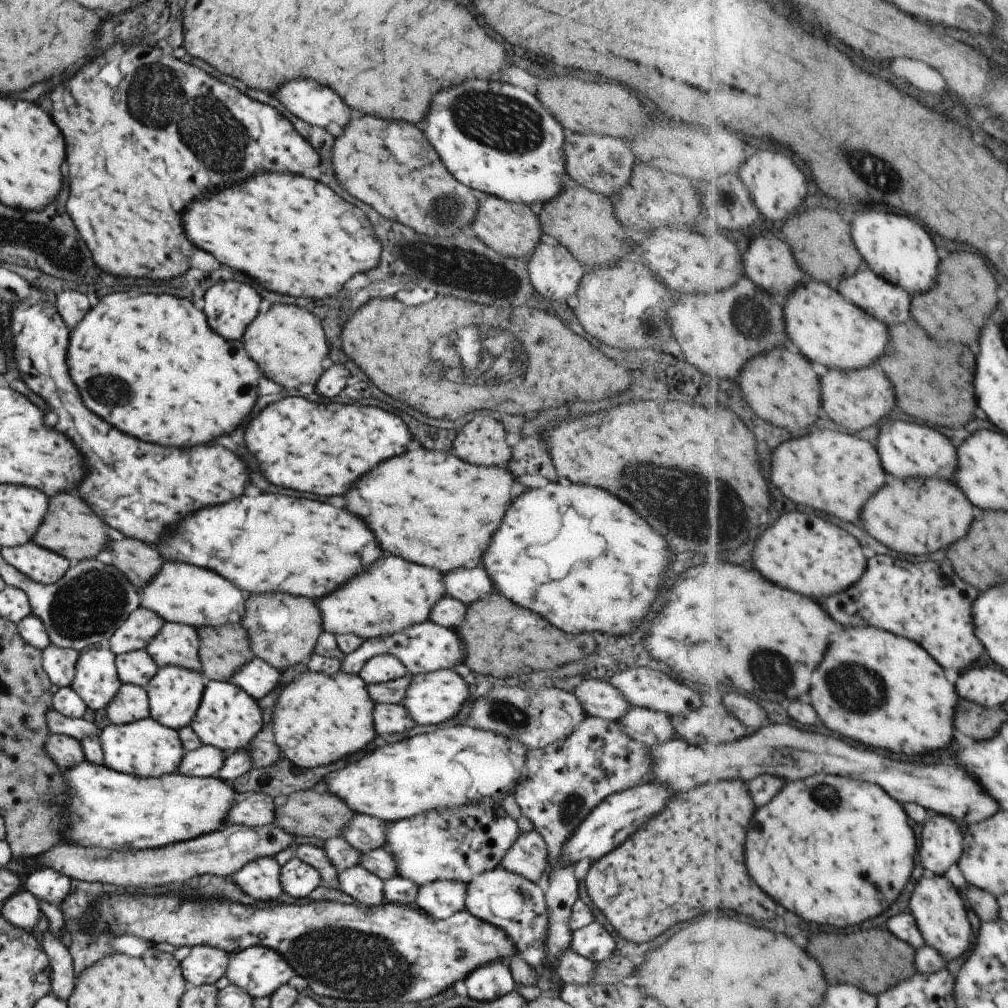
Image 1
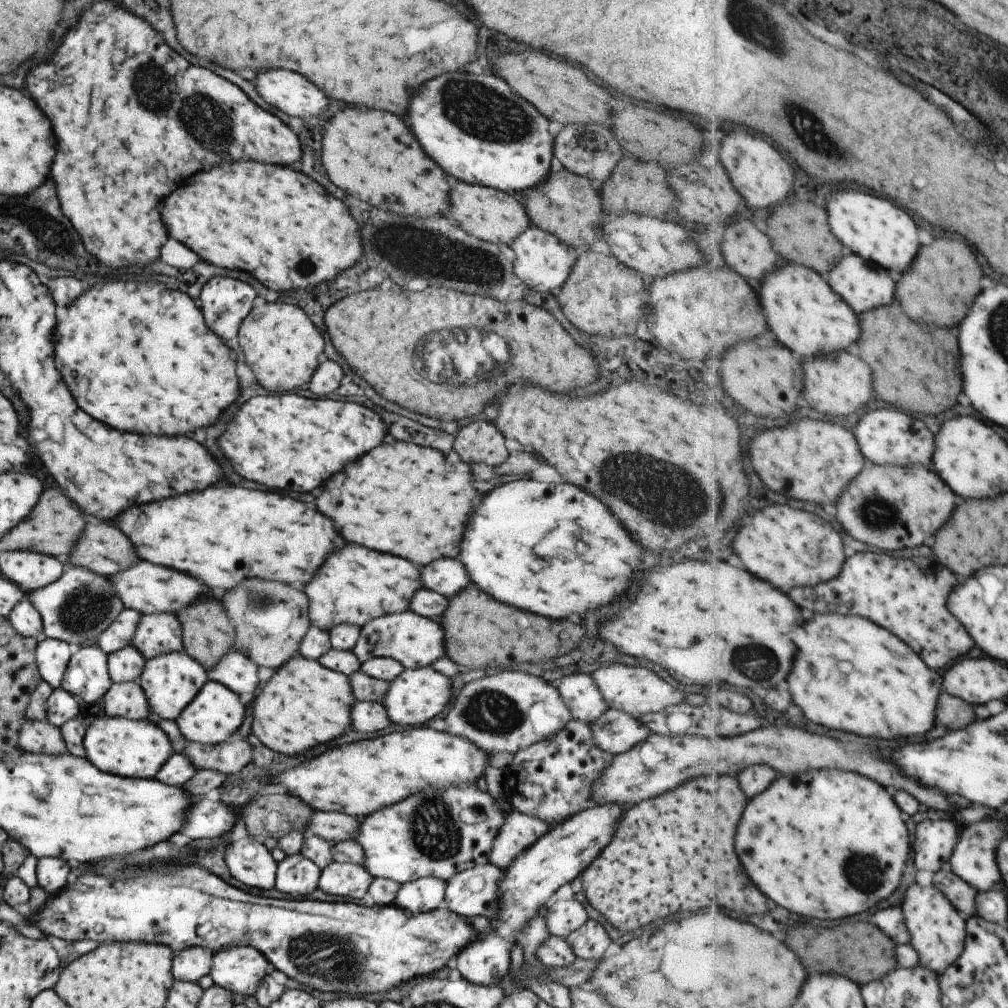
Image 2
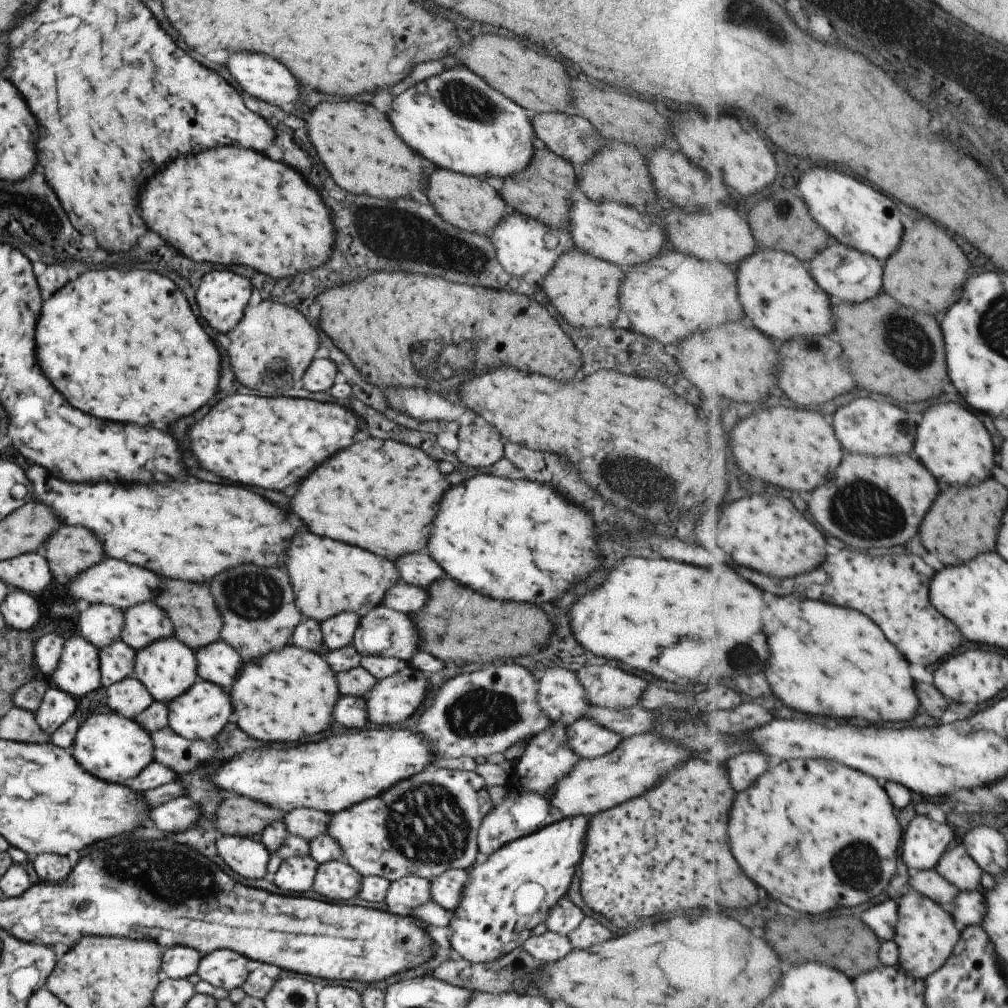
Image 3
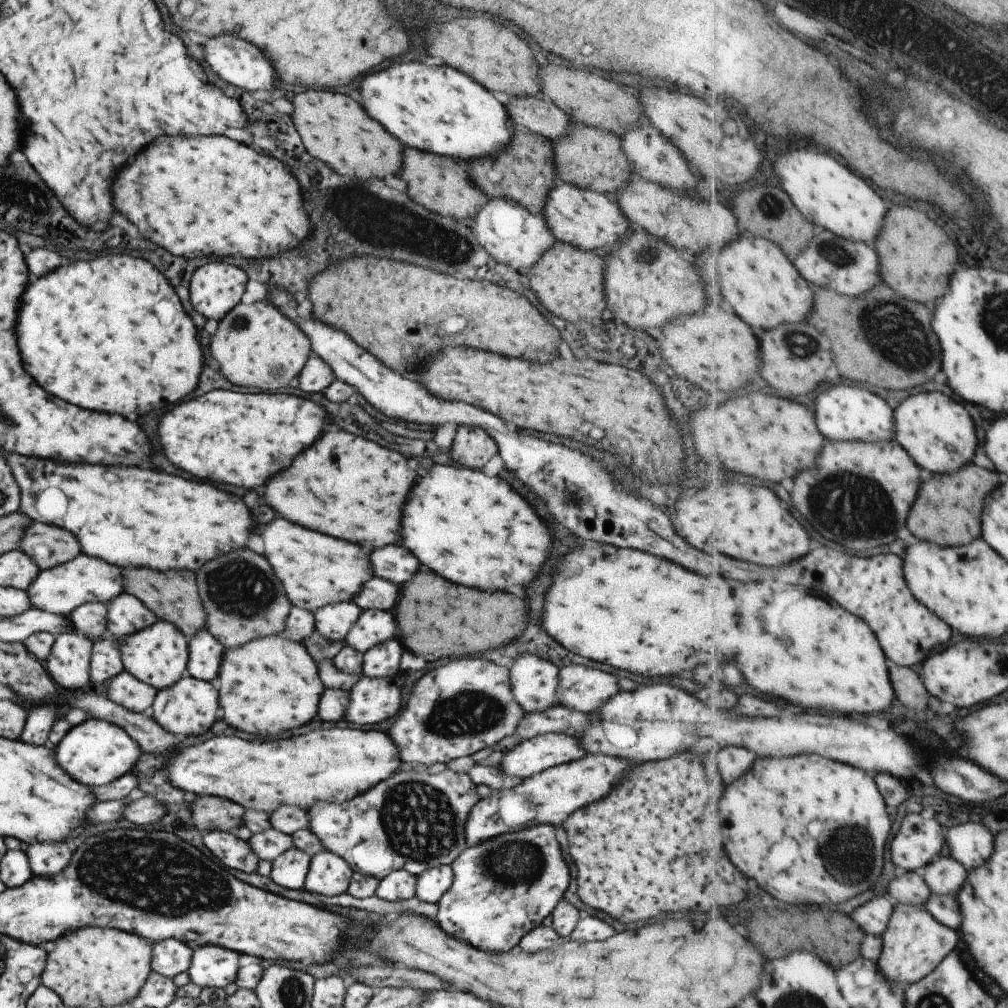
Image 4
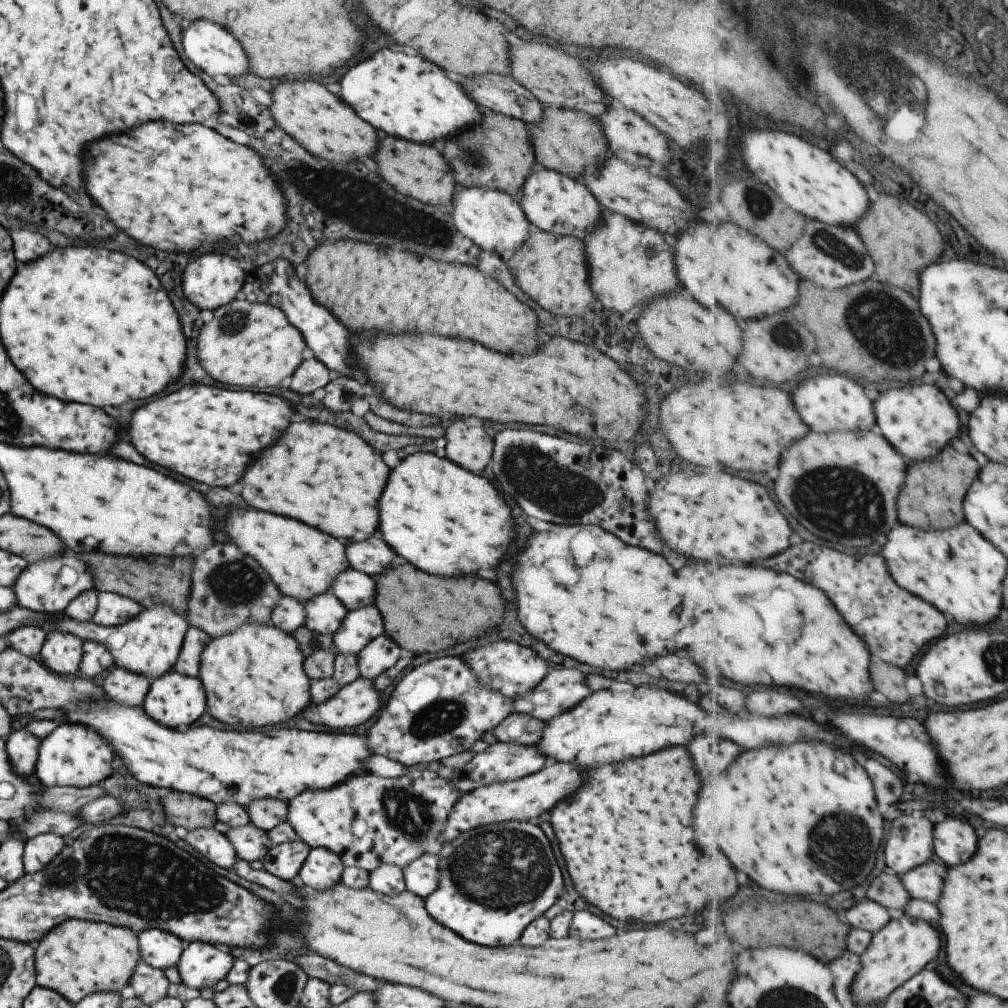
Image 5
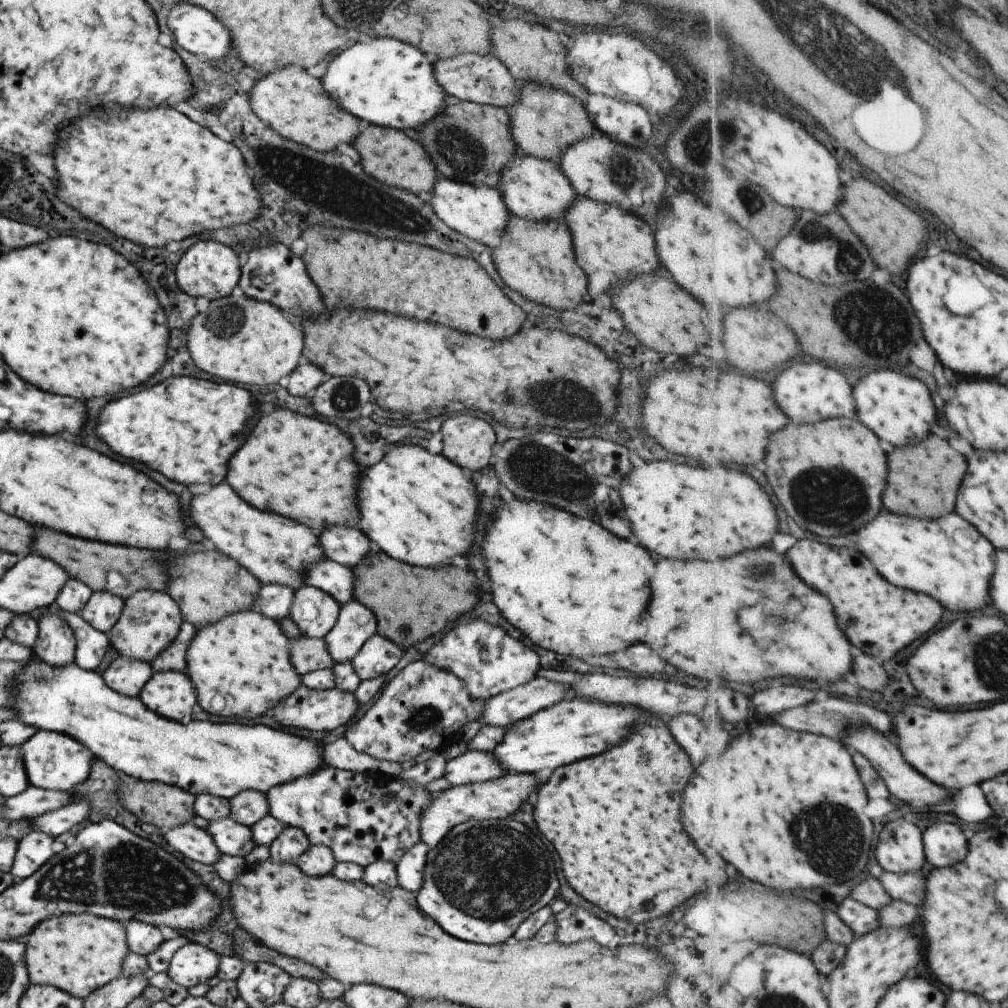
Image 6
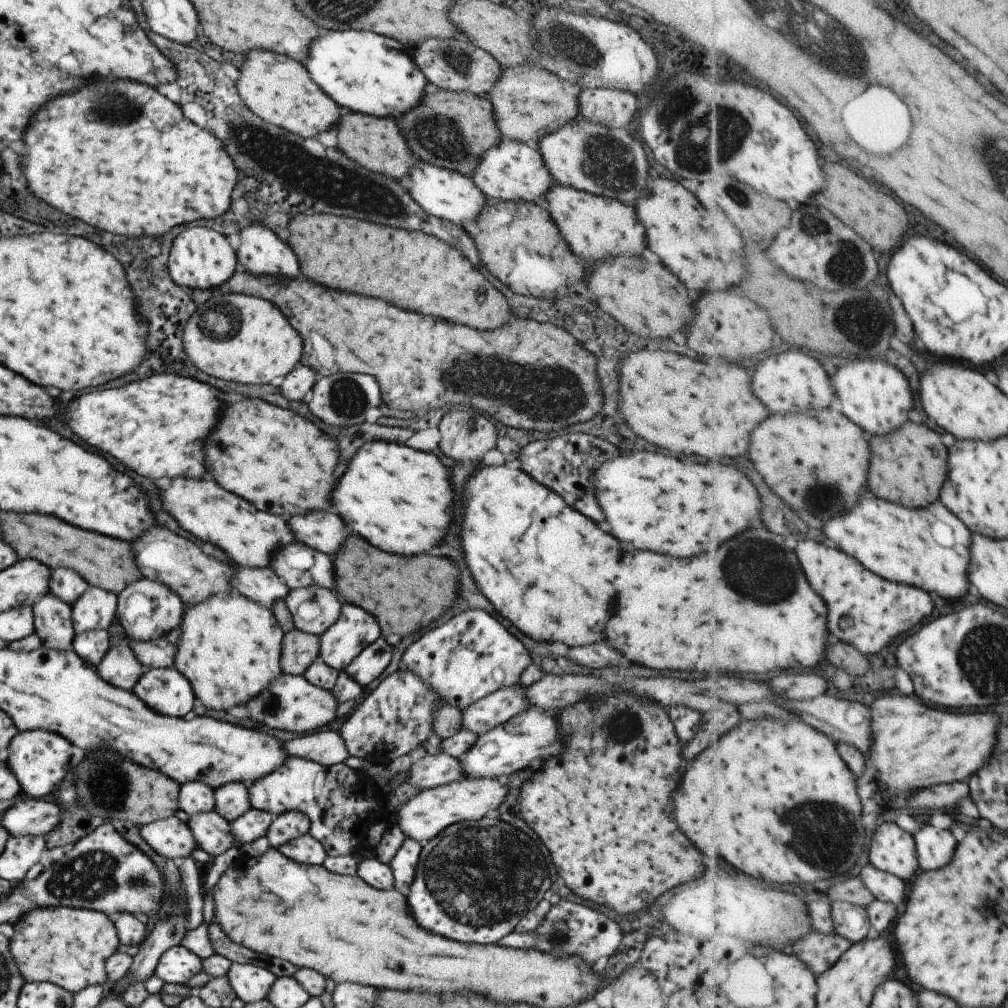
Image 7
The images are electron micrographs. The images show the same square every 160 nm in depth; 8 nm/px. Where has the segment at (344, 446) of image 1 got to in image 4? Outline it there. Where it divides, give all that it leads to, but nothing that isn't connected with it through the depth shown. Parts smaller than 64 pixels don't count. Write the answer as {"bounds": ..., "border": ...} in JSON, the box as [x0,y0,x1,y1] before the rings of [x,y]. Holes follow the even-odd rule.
{"bounds":[159,390,329,490],"border":[[[213,390],[195,400],[183,402],[161,416],[159,420],[159,442],[163,452],[171,464],[189,472],[199,480],[207,480],[223,486],[239,486],[245,490],[253,490],[275,472],[287,468],[301,450],[309,448],[321,434],[321,430],[329,424],[329,416],[319,404],[313,404],[303,398],[287,396],[287,394],[239,394],[229,390]]]}

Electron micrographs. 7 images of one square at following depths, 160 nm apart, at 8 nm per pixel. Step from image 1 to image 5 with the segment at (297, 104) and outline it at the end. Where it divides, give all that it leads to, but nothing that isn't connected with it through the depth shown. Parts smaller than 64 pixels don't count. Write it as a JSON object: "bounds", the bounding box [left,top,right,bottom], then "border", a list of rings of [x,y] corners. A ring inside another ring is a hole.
{"bounds":[180,20,249,81],"border":[[[197,20],[187,30],[183,30],[180,39],[183,47],[183,58],[189,59],[212,79],[226,81],[231,78],[236,79],[238,76],[243,76],[243,74],[249,72],[248,58],[244,53],[244,48],[241,48],[241,44],[225,28],[221,28],[217,24],[211,24],[211,22],[205,22],[205,20]]]}

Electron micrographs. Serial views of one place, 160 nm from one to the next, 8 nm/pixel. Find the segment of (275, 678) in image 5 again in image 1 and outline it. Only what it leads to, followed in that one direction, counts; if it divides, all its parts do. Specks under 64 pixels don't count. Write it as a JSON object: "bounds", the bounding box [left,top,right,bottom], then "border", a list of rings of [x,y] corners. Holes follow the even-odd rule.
{"bounds":[271,670,376,768],"border":[[[306,670],[280,690],[272,707],[271,738],[281,756],[293,766],[315,768],[345,758],[365,748],[376,732],[373,732],[372,712],[374,702],[366,684],[357,675],[333,673],[324,675]]]}

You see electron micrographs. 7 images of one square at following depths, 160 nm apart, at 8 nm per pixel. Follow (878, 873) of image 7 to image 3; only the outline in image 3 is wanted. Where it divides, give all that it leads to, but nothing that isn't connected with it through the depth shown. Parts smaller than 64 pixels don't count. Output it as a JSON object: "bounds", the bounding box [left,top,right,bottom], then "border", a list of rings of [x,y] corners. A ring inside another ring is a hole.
{"bounds":[935,844,983,892],"border":[[[959,844],[948,850],[935,869],[963,892],[981,889],[983,867],[969,854],[965,845]]]}

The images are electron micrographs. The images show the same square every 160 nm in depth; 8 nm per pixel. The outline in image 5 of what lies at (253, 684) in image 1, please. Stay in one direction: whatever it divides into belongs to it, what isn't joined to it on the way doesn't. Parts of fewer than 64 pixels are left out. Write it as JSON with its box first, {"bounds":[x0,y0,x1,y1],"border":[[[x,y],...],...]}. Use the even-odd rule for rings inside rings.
{"bounds":[173,626,210,678],"border":[[[188,626],[178,652],[178,661],[174,664],[173,670],[180,675],[198,678],[200,656],[203,648],[210,640],[210,636],[203,630]]]}

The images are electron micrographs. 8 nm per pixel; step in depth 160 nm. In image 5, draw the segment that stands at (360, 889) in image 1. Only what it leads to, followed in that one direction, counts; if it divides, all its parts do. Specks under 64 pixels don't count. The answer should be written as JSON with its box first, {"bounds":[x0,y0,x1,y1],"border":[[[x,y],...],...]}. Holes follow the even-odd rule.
{"bounds":[297,849,343,890],"border":[[[309,849],[297,876],[297,883],[309,890],[327,890],[340,882],[343,870],[341,859],[330,850]]]}

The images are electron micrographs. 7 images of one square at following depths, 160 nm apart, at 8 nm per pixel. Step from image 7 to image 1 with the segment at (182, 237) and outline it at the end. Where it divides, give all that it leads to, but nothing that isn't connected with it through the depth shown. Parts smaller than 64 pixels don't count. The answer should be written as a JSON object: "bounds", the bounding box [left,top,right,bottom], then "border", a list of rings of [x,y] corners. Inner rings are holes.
{"bounds":[203,281,261,340],"border":[[[220,281],[203,294],[203,314],[213,332],[225,340],[241,340],[247,325],[258,313],[261,299],[241,282]]]}

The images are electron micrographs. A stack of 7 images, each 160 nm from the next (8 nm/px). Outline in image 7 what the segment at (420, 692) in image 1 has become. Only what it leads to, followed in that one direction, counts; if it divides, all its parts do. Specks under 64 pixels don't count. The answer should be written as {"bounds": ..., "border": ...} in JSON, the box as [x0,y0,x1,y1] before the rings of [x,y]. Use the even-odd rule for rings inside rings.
{"bounds":[245,673,337,734],"border":[[[287,673],[281,674],[267,689],[245,704],[251,720],[265,724],[267,728],[275,728],[275,731],[289,730],[297,734],[329,724],[337,717],[337,707],[337,699],[331,691],[312,685],[303,675],[295,676]]]}

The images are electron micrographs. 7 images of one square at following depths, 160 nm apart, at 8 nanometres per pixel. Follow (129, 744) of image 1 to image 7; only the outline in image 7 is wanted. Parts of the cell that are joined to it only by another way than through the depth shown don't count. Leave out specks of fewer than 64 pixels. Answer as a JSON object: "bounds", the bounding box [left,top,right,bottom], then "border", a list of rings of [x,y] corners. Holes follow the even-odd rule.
{"bounds":[3,729,71,799],"border":[[[41,729],[33,732],[17,731],[13,738],[10,738],[3,755],[5,764],[19,783],[21,794],[31,799],[51,794],[70,772],[71,744],[65,738]]]}

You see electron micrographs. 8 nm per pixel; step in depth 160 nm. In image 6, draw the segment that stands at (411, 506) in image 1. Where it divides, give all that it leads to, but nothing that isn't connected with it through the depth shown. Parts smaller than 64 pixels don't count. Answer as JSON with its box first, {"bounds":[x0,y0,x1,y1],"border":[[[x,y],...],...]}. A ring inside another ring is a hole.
{"bounds":[227,410,359,534],"border":[[[289,410],[255,414],[251,434],[227,466],[227,484],[257,510],[273,510],[309,526],[315,534],[333,526],[355,526],[359,466],[353,462],[351,440],[333,424],[303,418]]]}

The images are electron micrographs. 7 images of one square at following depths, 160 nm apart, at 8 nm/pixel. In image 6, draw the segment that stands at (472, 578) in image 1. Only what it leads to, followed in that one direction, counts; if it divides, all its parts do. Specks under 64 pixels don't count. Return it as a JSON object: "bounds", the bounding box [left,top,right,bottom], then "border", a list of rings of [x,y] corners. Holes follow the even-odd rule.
{"bounds":[320,528,374,569],"border":[[[327,528],[321,532],[320,547],[325,558],[352,569],[374,545],[367,536],[355,528]]]}

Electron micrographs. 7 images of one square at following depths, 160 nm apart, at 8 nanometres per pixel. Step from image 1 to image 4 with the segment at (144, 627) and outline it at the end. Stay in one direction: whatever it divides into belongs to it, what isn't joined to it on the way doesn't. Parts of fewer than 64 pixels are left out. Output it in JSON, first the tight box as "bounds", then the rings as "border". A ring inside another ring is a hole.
{"bounds":[68,603,107,642],"border":[[[83,603],[68,614],[75,632],[85,635],[91,642],[107,633],[106,606],[103,603]]]}

